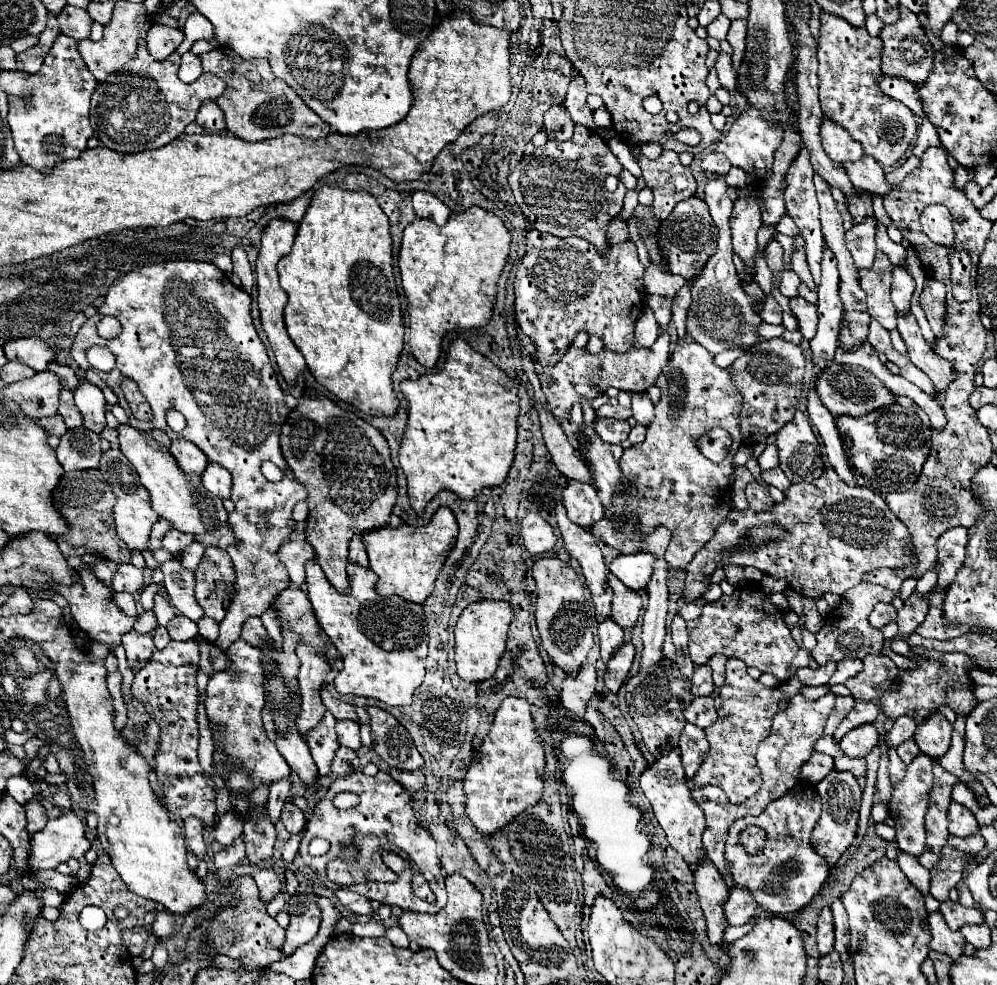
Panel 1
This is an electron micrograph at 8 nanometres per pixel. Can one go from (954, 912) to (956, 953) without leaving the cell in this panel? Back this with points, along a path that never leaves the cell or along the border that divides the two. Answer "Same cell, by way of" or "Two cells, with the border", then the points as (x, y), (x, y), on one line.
Two cells, with the border (939, 912), (943, 915), (943, 920), (946, 920), (946, 923), (948, 924), (948, 927), (950, 927), (951, 930), (960, 930)

